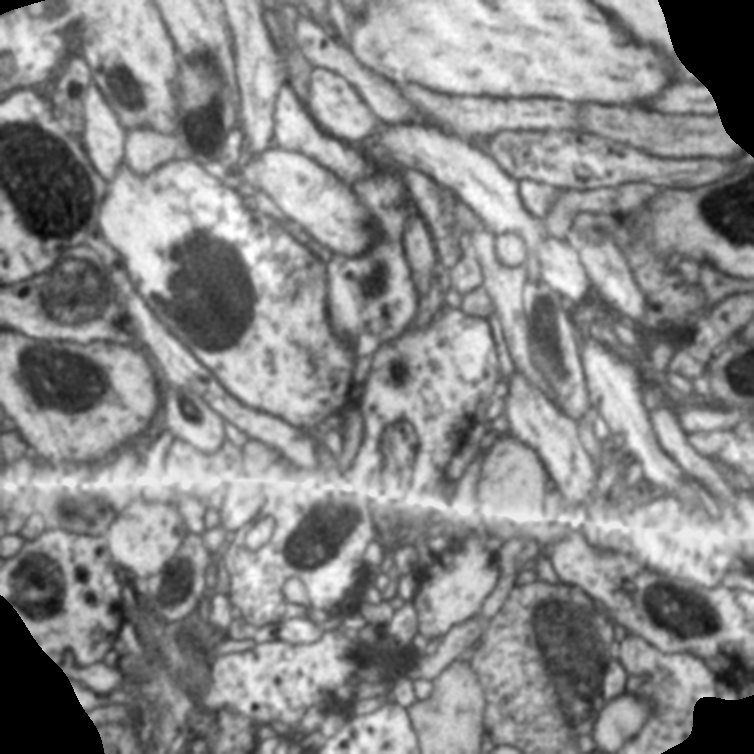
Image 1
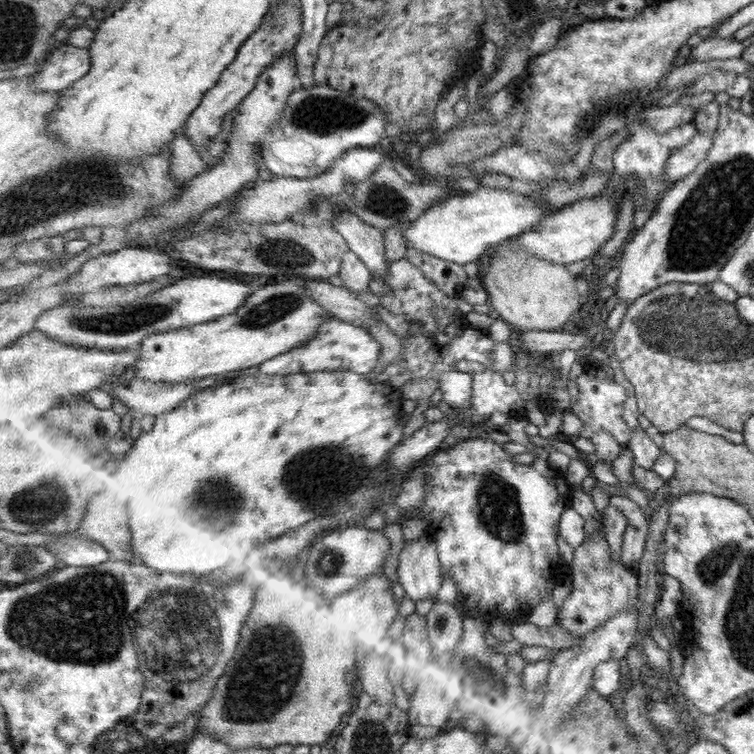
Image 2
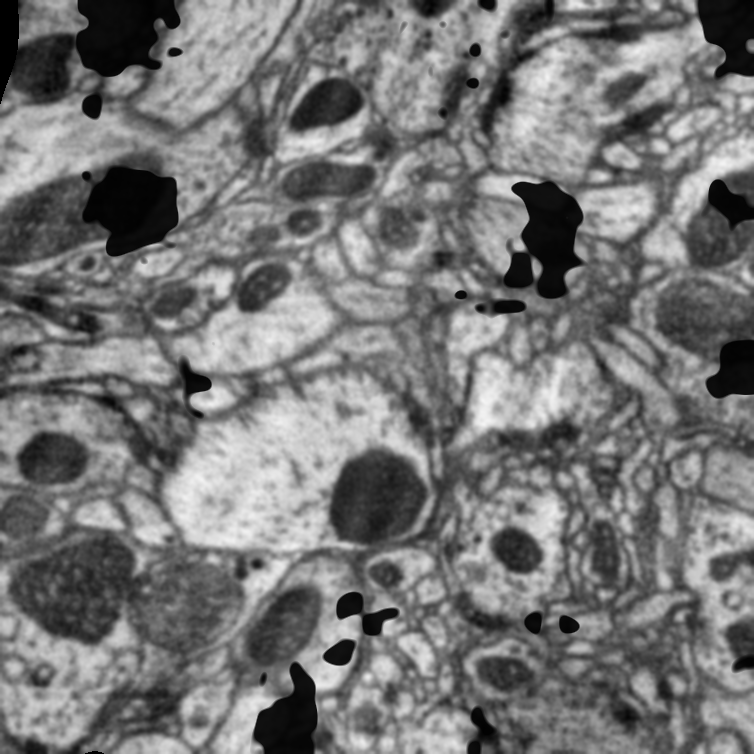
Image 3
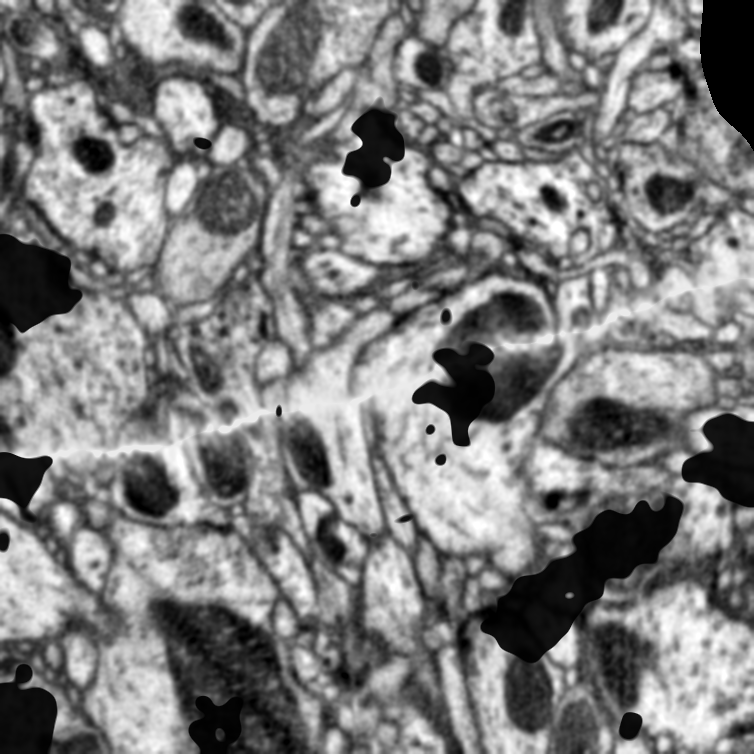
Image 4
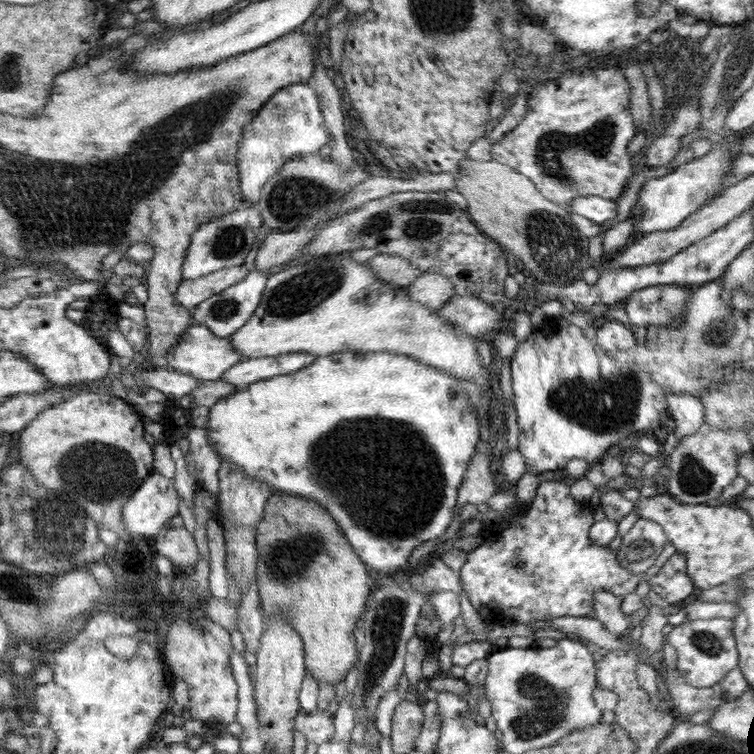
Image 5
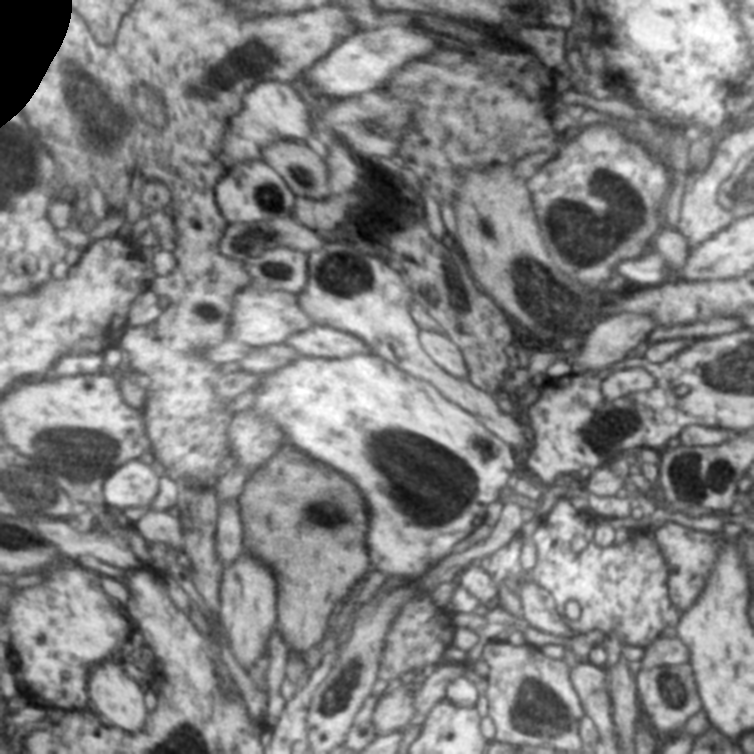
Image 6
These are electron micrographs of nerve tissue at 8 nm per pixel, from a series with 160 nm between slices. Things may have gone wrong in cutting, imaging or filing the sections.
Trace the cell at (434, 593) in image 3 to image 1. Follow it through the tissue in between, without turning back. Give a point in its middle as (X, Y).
(241, 507)

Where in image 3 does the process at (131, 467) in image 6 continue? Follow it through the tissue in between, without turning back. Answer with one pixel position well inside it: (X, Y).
(101, 515)

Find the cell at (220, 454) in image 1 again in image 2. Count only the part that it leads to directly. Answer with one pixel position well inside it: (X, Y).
(369, 611)

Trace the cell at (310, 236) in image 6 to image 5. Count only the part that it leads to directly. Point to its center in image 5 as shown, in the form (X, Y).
(190, 294)

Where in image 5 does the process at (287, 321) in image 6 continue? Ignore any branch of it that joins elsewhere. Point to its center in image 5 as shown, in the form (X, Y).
(200, 354)

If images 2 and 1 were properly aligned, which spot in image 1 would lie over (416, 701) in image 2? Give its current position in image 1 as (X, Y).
(130, 534)

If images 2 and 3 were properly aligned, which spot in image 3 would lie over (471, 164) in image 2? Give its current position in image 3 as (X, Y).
(461, 150)

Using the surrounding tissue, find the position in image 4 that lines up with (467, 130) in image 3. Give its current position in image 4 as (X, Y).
(118, 278)

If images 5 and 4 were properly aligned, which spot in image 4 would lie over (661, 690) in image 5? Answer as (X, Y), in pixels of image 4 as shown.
(656, 49)

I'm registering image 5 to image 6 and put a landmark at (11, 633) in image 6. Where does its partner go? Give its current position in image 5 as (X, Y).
(57, 722)

